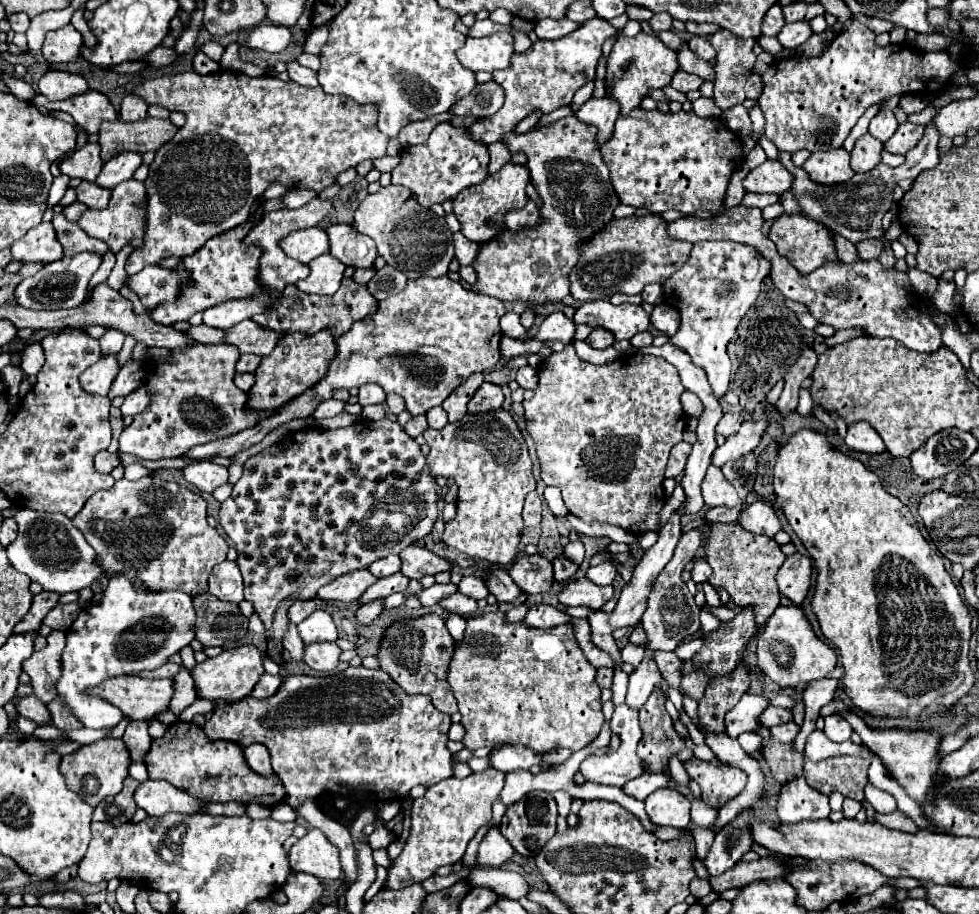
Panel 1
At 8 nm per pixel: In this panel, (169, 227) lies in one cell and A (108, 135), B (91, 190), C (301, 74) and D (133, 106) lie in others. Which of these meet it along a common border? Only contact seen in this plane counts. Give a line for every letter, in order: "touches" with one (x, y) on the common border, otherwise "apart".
A: touches (166, 142)
B: apart
C: touches (304, 85)
D: touches (140, 97)

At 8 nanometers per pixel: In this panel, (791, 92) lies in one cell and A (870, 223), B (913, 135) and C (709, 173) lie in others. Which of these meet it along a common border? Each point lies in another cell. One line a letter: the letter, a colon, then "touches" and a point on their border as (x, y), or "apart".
A: touches (786, 152)
B: apart
C: apart

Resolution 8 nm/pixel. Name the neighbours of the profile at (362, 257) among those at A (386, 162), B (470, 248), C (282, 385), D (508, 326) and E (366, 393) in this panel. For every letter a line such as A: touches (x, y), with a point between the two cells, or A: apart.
A: apart
B: apart
C: apart
D: apart
E: apart

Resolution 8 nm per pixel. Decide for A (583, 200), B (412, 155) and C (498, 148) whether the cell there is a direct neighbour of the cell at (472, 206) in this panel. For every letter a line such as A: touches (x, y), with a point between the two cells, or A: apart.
A: touches (494, 238)
B: touches (471, 185)
C: touches (500, 168)

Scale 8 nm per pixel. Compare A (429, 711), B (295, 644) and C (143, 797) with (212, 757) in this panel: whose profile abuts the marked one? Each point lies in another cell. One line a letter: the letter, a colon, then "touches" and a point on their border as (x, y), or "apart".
A: touches (221, 739)
B: apart
C: touches (180, 788)

